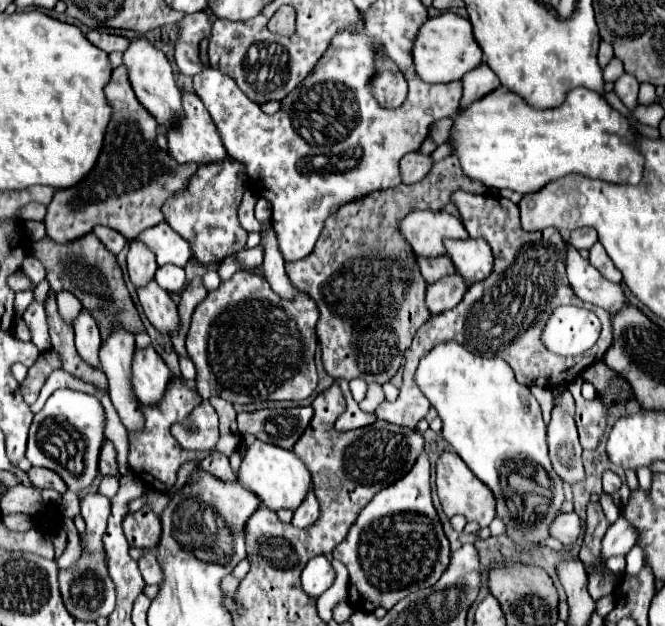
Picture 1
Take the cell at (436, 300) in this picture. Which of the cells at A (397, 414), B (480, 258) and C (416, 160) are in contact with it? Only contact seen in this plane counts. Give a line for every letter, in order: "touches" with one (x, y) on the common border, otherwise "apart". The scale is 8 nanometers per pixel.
A: touches (454, 306)
B: touches (463, 277)
C: apart

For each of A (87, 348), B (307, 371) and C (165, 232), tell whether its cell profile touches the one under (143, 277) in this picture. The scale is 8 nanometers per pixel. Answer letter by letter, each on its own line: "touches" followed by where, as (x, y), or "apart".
A: apart
B: apart
C: touches (149, 250)

